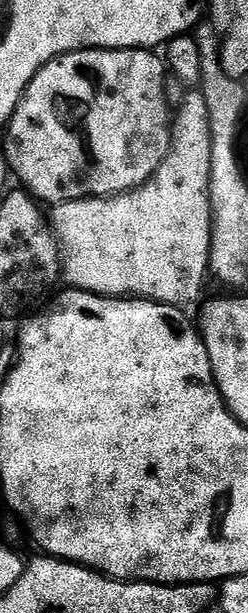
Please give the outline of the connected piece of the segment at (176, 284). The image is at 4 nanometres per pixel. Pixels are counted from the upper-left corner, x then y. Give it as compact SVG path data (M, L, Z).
M190 90L181 97L176 111L172 116L172 131L170 133L170 146L166 150L166 156L162 159L162 165L154 171L149 180L133 188L130 192L119 192L117 196L103 196L88 200L72 200L69 205L63 207L52 220L52 235L56 241L60 253L60 272L67 280L71 289L79 292L90 292L93 296L108 296L111 298L137 298L140 300L154 300L157 304L169 304L178 306L178 303L186 296L186 291L194 284L194 279L207 267L210 260L210 119L208 108L204 102L201 91Z

